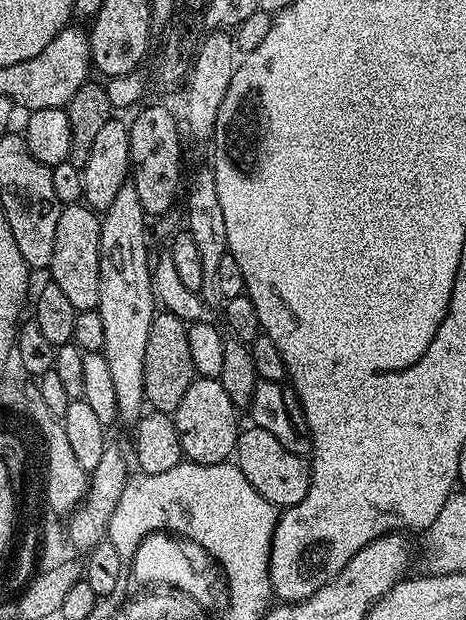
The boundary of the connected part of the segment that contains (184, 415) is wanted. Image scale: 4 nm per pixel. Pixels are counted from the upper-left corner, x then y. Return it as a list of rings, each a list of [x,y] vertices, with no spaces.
[[[194,378],[183,401],[179,401],[179,409],[171,414],[179,433],[182,456],[188,462],[215,465],[226,462],[236,452],[239,411],[234,407],[231,397],[227,397],[227,389],[223,389],[220,379]]]

